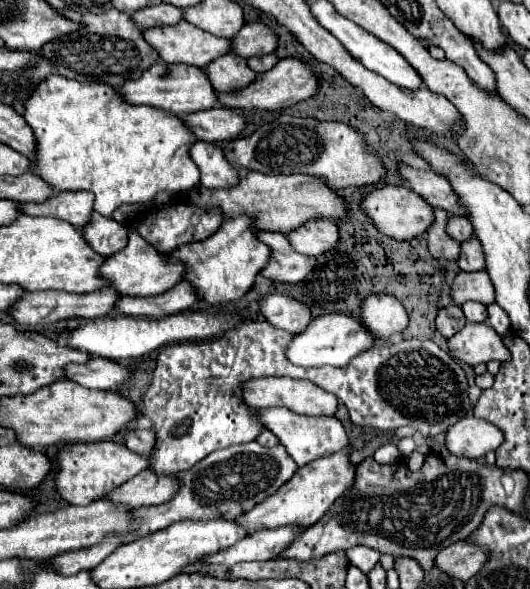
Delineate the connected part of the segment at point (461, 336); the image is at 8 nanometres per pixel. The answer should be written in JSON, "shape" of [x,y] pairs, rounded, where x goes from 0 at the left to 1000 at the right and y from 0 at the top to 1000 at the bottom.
{"shape":[[[879,548],[853,576],[845,576],[845,593],[857,606],[883,620],[921,616],[921,613],[958,613],[962,596],[951,589],[947,572],[928,562],[917,548]]]}

